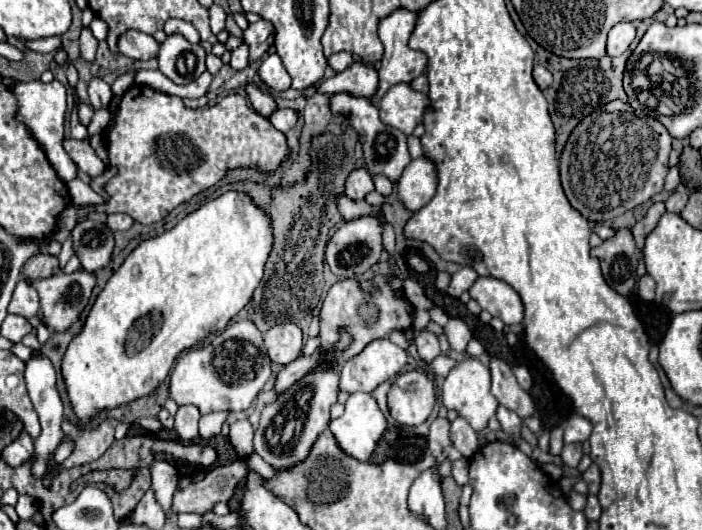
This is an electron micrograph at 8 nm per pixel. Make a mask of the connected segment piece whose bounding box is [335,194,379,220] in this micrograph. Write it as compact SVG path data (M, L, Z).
M339 194L335 204L343 220L353 220L353 218L359 218L361 214L375 214L379 210L375 206L369 206L365 200L351 200L347 194Z

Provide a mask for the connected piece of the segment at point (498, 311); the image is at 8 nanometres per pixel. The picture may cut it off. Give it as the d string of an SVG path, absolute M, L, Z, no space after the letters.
M477 278L469 288L473 300L491 316L501 318L505 324L519 324L523 320L523 302L519 294L503 280Z

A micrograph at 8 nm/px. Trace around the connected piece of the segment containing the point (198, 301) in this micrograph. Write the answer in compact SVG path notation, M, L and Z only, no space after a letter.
M225 192L185 216L165 234L141 242L97 294L81 332L73 336L63 356L61 374L77 420L89 424L103 410L149 396L167 378L175 358L183 350L197 346L211 332L225 330L229 320L251 300L253 290L259 286L271 242L269 216L249 196L239 192Z

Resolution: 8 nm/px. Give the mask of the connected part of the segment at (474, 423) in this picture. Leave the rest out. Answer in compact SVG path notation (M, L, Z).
M467 358L467 360L461 360L451 372L449 376L445 378L443 382L443 388L441 388L441 400L443 400L443 406L447 410L455 410L461 418L465 418L471 428L477 432L477 438L479 438L479 446L485 446L489 440L485 438L483 430L487 428L489 420L495 416L497 412L497 398L493 398L491 392L487 392L485 388L489 388L489 368L475 360L475 358Z

